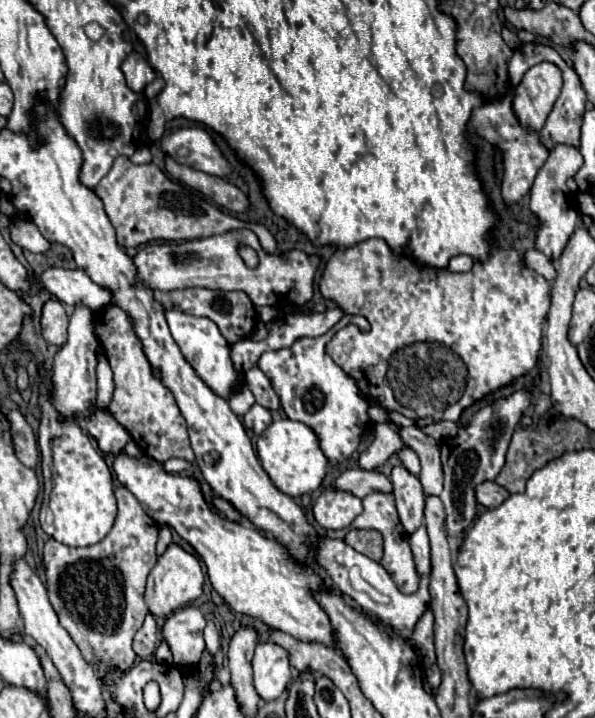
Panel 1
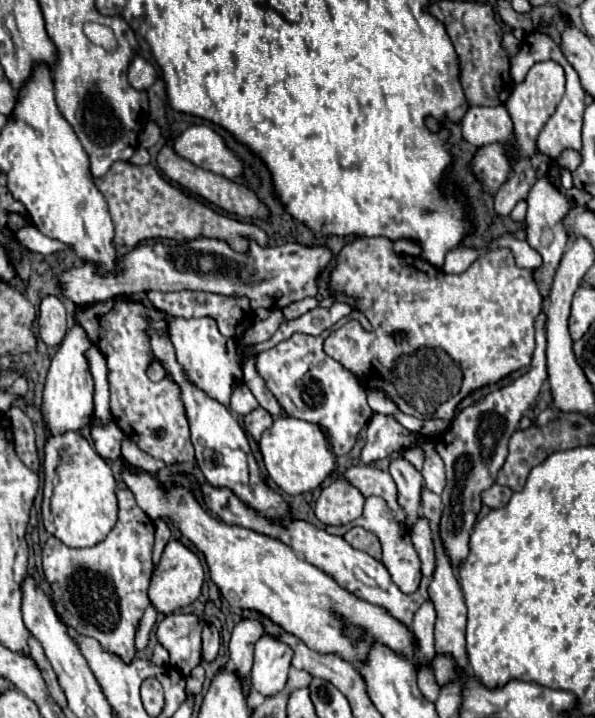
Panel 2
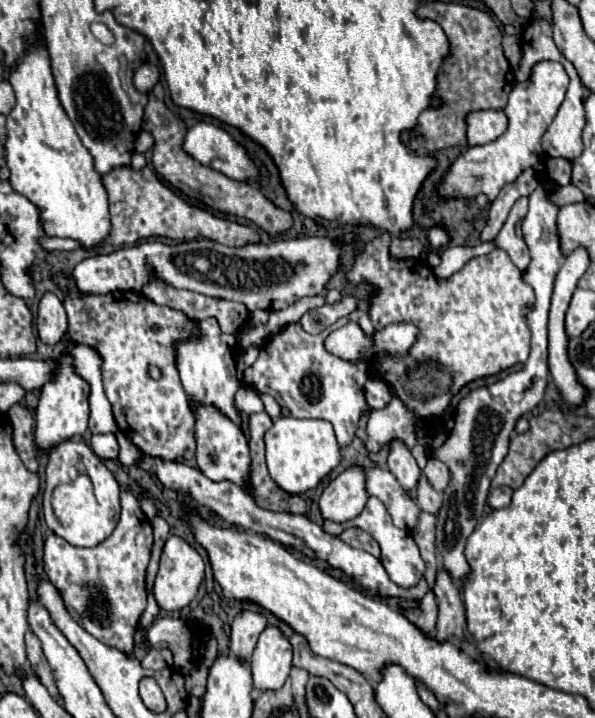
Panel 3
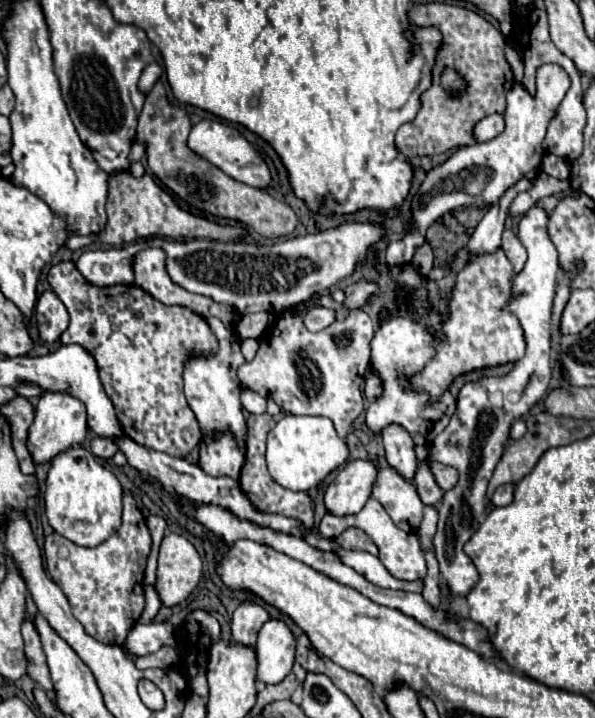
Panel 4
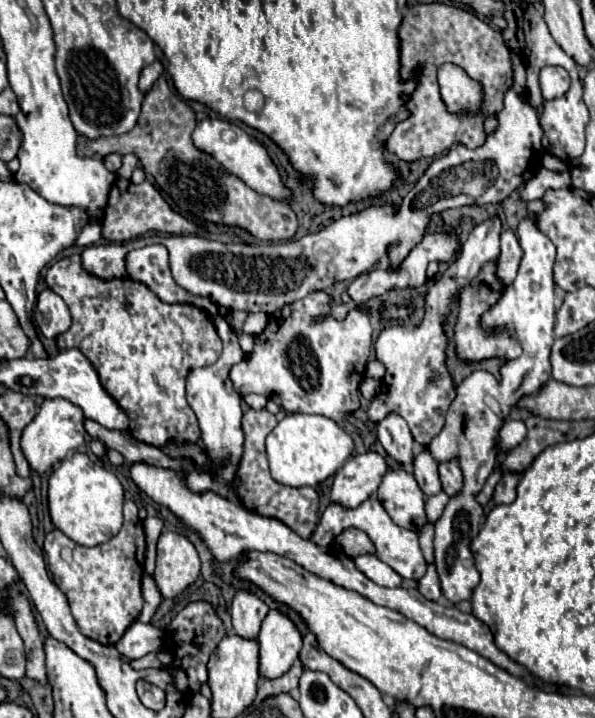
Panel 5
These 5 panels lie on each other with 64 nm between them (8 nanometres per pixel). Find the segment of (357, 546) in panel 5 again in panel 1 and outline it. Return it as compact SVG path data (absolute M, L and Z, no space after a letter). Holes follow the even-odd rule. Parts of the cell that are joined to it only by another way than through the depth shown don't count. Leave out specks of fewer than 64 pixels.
M350 530L344 542L376 562L382 558L382 534L376 530Z

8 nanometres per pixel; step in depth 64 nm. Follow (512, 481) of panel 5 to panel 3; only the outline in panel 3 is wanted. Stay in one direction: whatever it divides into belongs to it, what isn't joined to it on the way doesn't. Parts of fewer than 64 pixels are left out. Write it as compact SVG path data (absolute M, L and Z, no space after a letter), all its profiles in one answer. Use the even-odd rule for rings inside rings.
M498 486L498 488L492 488L490 494L488 494L488 506L490 508L506 508L510 504L510 488L508 486Z

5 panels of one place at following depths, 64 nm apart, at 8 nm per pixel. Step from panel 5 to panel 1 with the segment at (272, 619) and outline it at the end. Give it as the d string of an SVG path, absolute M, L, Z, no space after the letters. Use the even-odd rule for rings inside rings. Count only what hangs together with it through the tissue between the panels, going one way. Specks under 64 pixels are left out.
M272 642L258 644L252 668L254 668L254 688L262 700L272 702L286 690L286 684L290 682L288 652L284 652L284 648L280 648L278 644Z

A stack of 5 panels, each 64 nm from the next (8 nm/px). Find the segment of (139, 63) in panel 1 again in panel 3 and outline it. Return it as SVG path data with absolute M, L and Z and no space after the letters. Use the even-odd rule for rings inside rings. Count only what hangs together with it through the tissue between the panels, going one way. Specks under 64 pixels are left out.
M144 62L134 72L134 86L136 86L138 92L150 92L152 86L158 82L158 78L160 78L158 68Z

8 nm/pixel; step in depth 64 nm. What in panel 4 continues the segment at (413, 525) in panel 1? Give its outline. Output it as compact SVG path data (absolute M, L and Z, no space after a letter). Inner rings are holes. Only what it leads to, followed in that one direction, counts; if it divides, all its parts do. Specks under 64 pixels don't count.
M392 424L392 426L384 428L382 442L384 442L384 448L386 448L388 464L404 480L412 482L414 476L416 476L416 470L418 470L418 462L416 462L414 444L412 444L412 438L408 436L408 432L404 432L404 428Z

